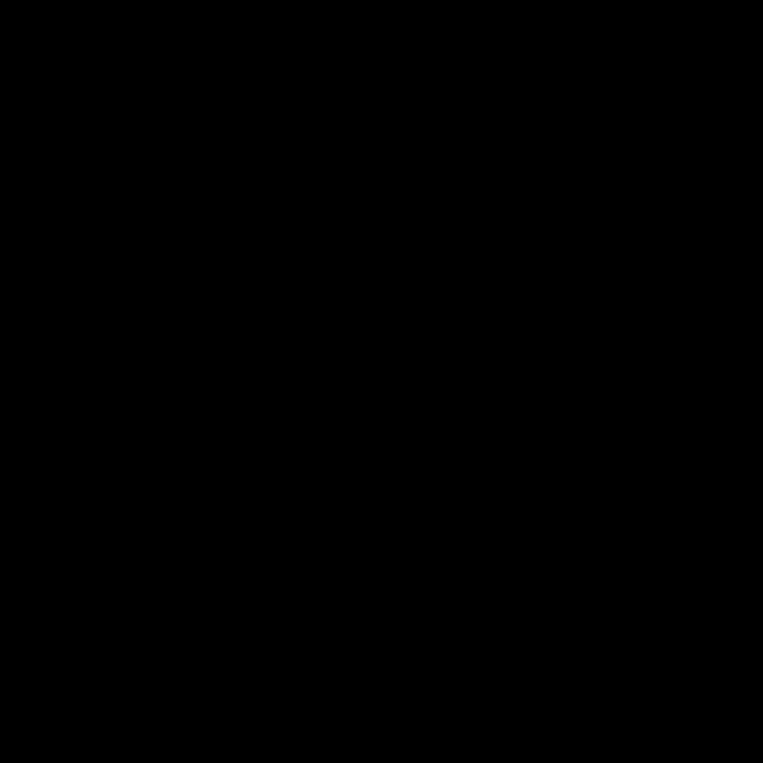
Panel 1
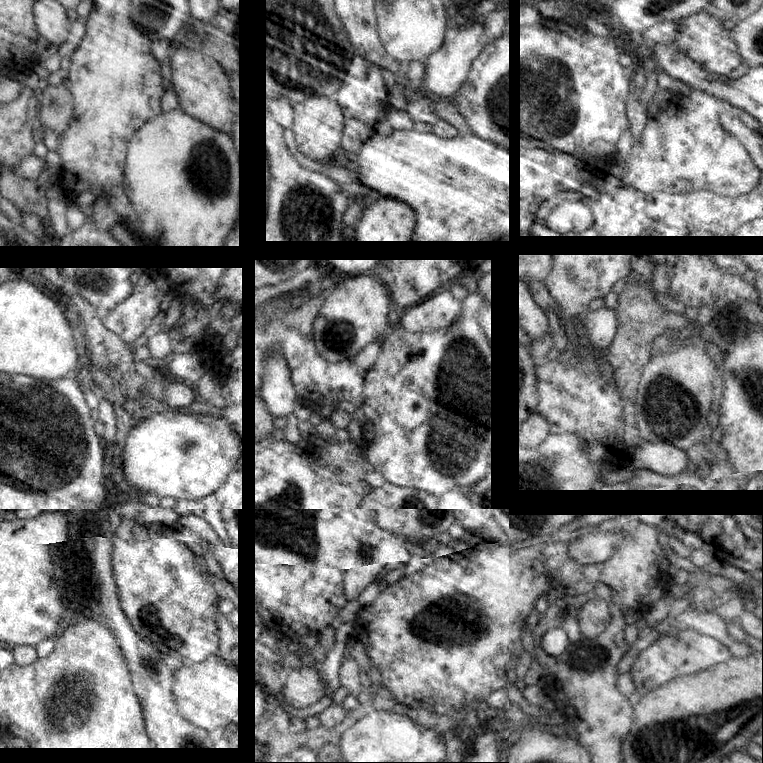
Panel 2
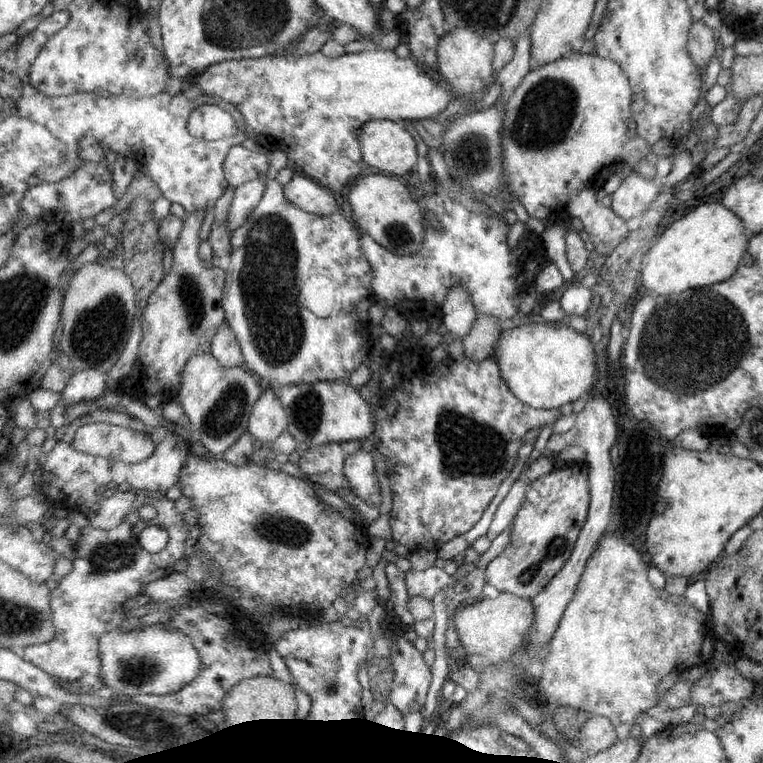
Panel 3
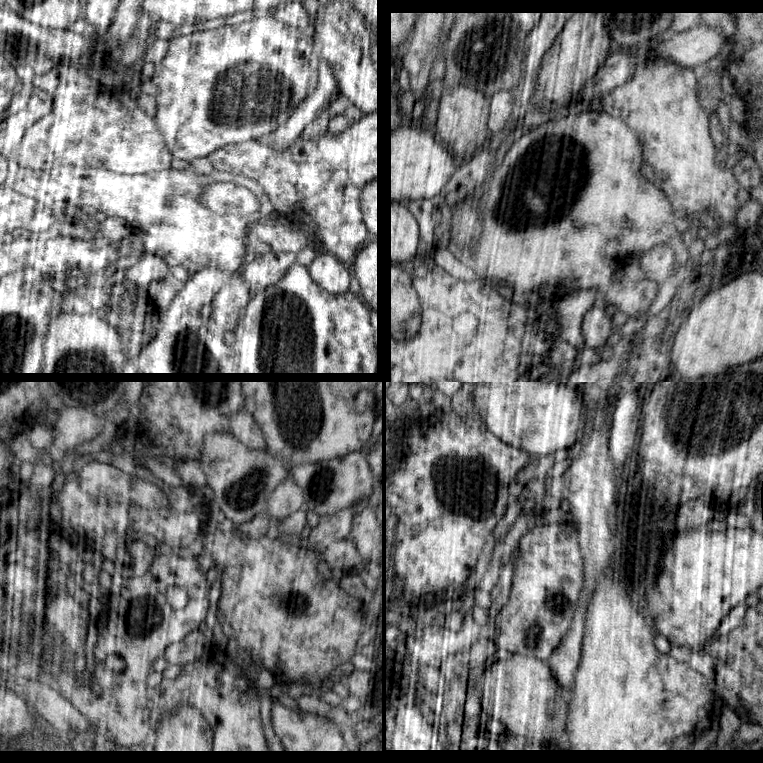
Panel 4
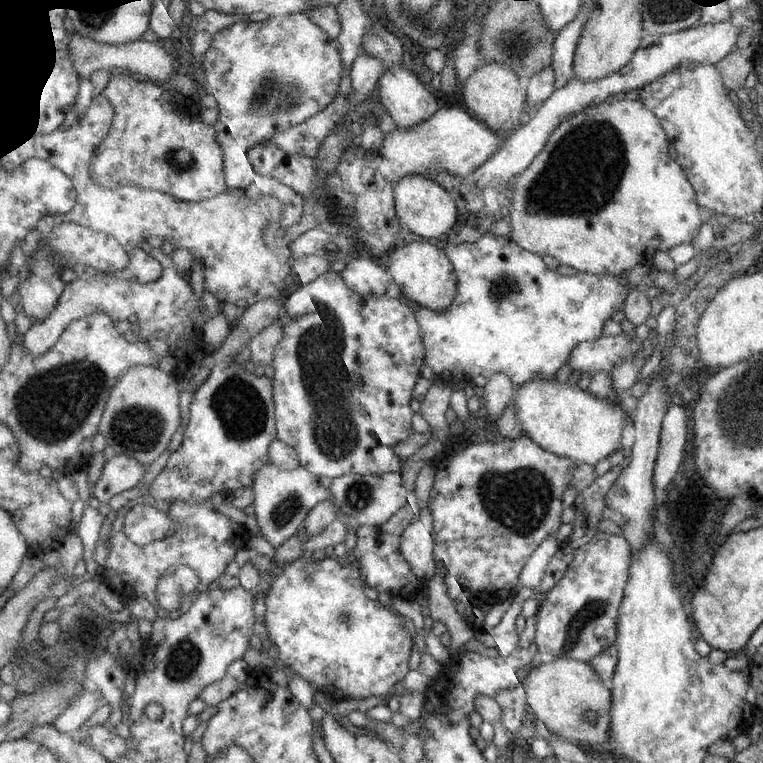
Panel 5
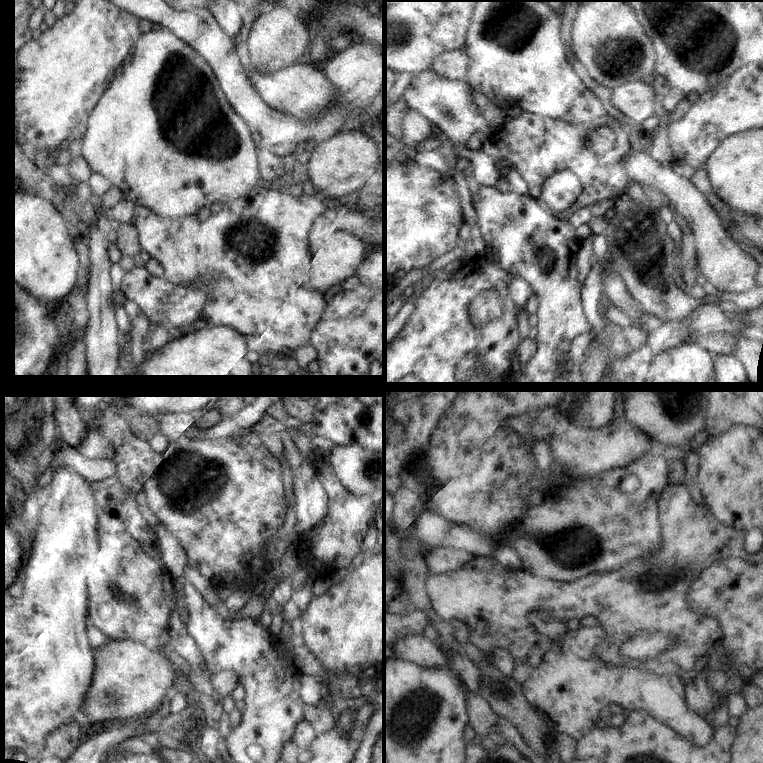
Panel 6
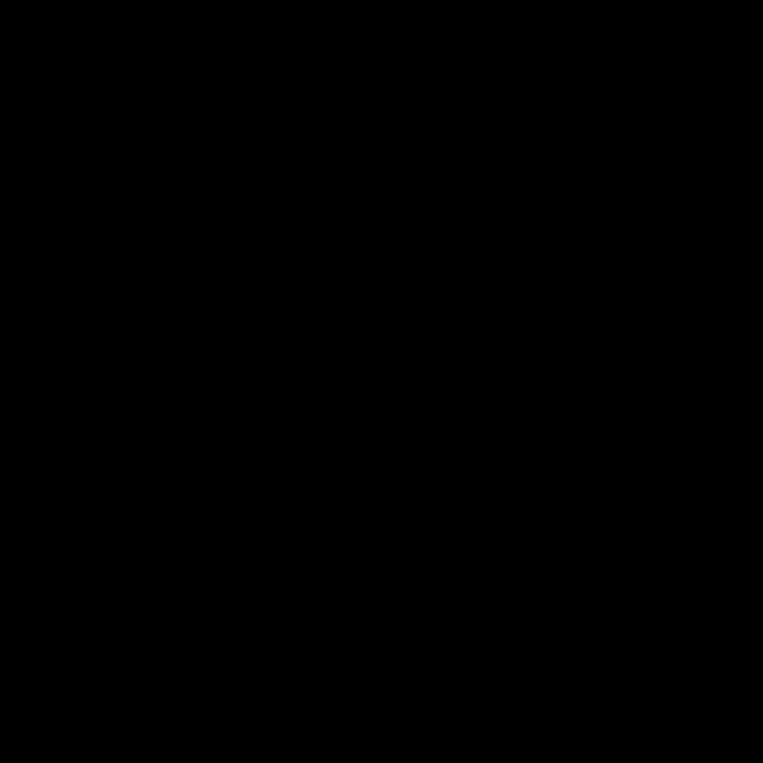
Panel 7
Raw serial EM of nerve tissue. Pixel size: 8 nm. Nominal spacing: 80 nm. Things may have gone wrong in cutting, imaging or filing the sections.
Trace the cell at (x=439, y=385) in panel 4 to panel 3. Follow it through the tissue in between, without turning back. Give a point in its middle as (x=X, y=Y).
(x=460, y=312)

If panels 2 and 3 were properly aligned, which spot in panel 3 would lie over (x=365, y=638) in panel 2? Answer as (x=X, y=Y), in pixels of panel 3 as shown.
(x=361, y=553)

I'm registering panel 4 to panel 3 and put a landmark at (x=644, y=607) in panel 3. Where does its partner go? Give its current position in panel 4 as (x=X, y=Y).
(x=652, y=673)

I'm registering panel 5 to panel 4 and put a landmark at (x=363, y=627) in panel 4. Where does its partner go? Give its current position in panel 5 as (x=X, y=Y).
(x=417, y=645)

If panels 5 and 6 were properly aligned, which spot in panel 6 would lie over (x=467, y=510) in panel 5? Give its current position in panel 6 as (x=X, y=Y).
(x=249, y=491)

